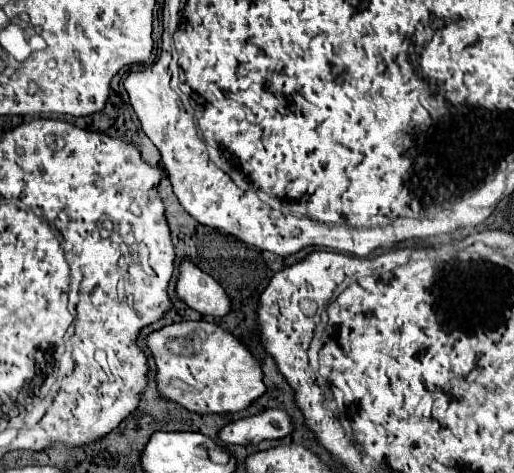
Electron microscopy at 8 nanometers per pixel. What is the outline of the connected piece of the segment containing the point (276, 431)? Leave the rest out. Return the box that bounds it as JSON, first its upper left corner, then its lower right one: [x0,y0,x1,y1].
[217,410,291,444]

